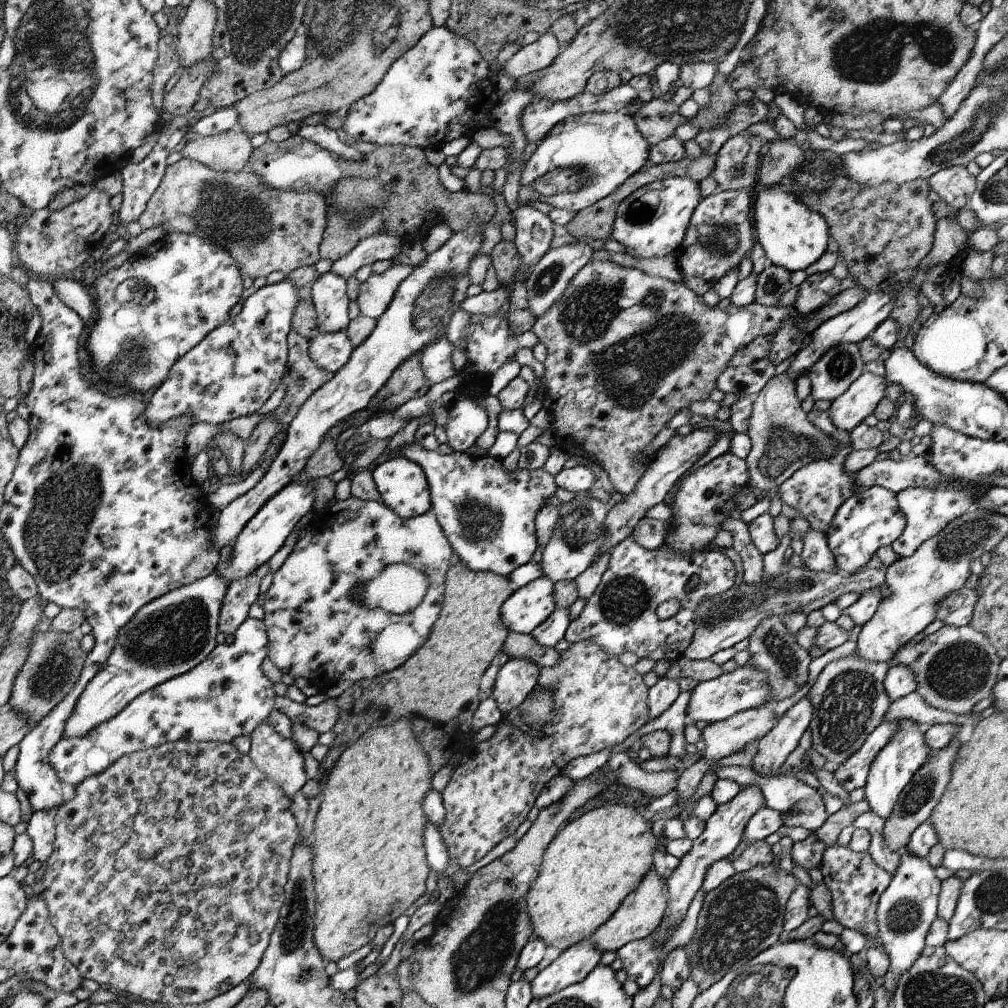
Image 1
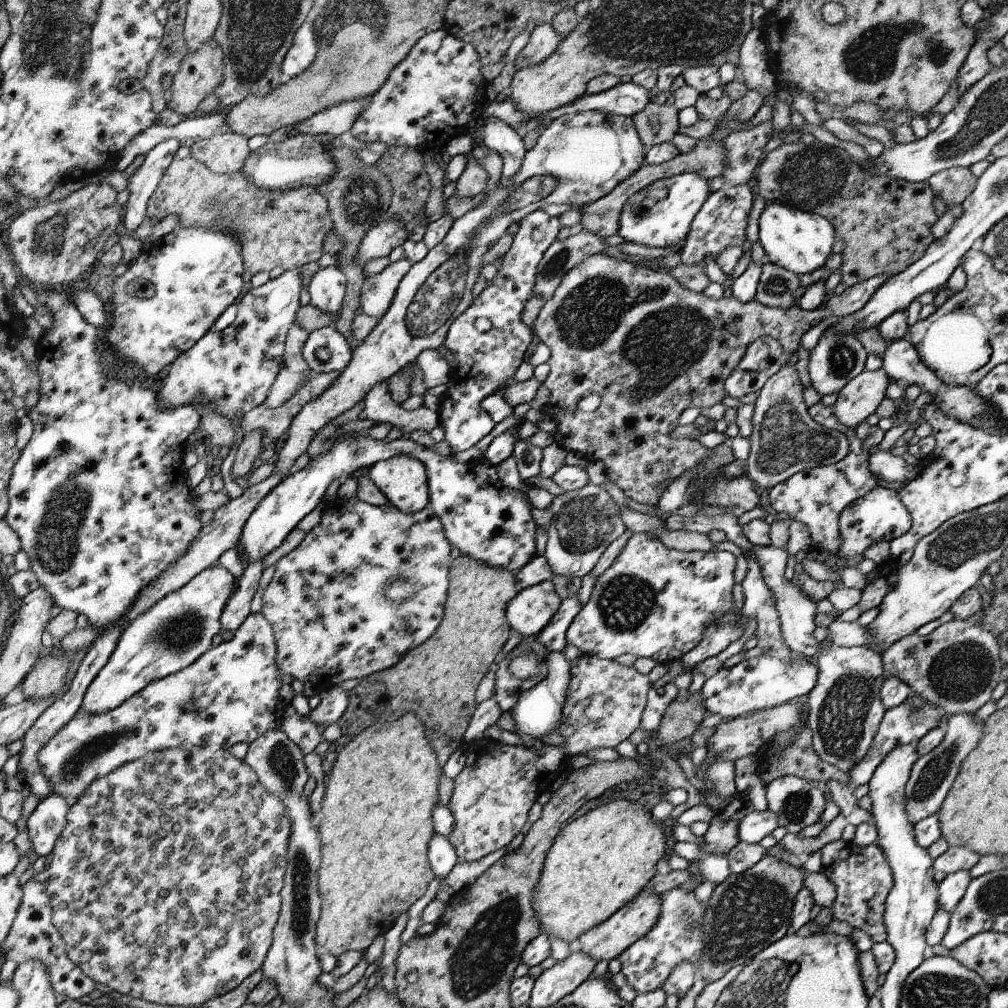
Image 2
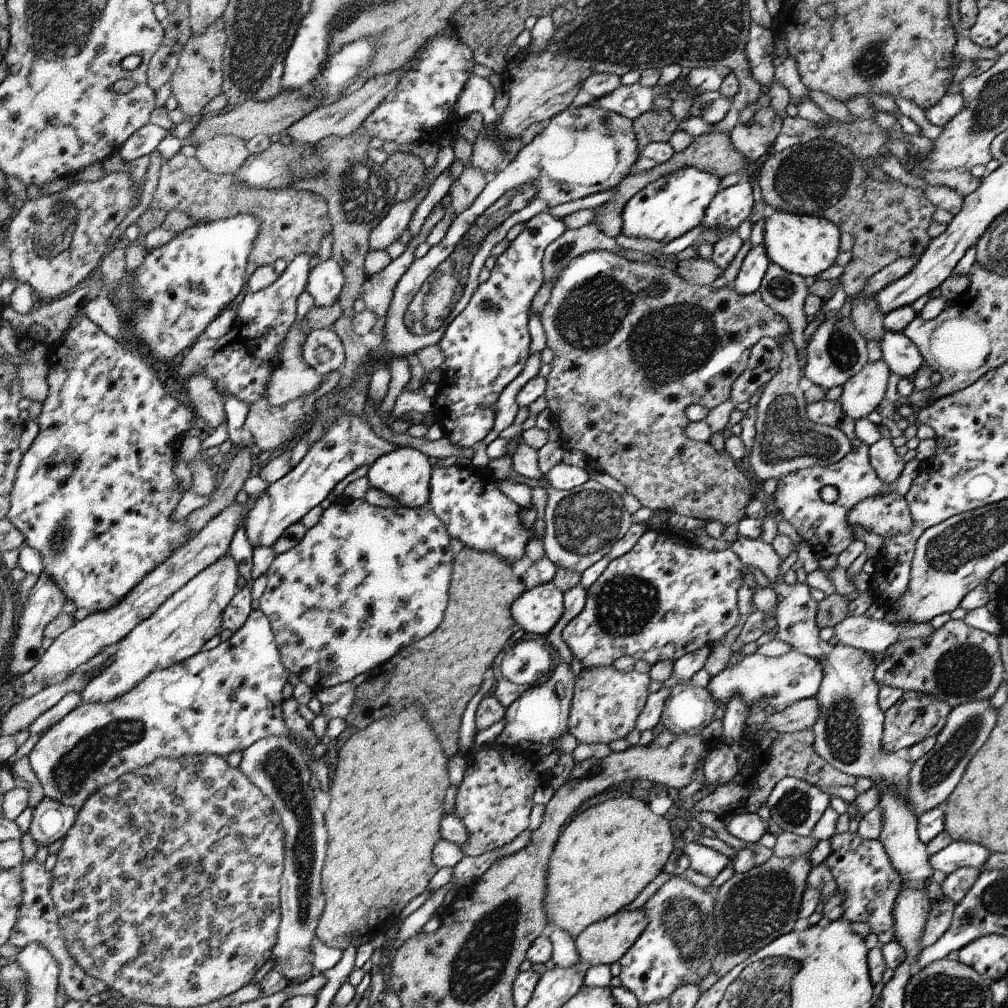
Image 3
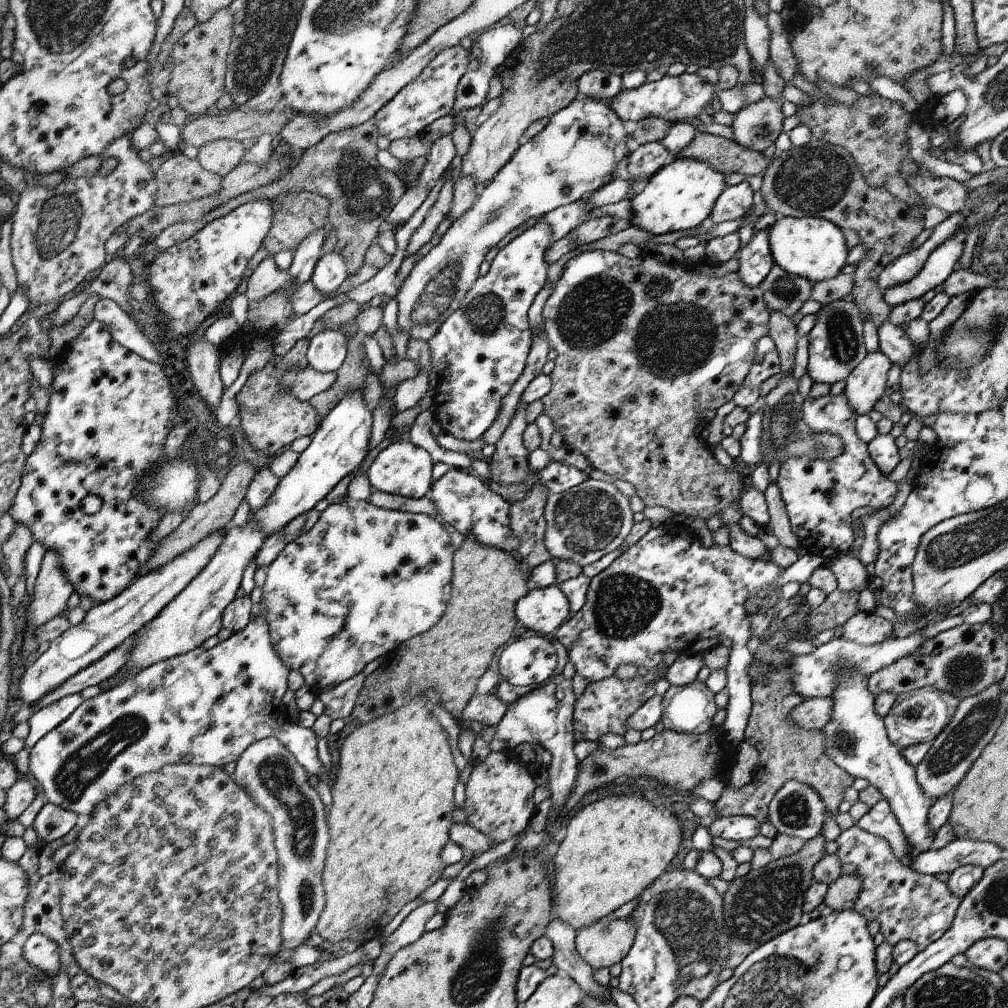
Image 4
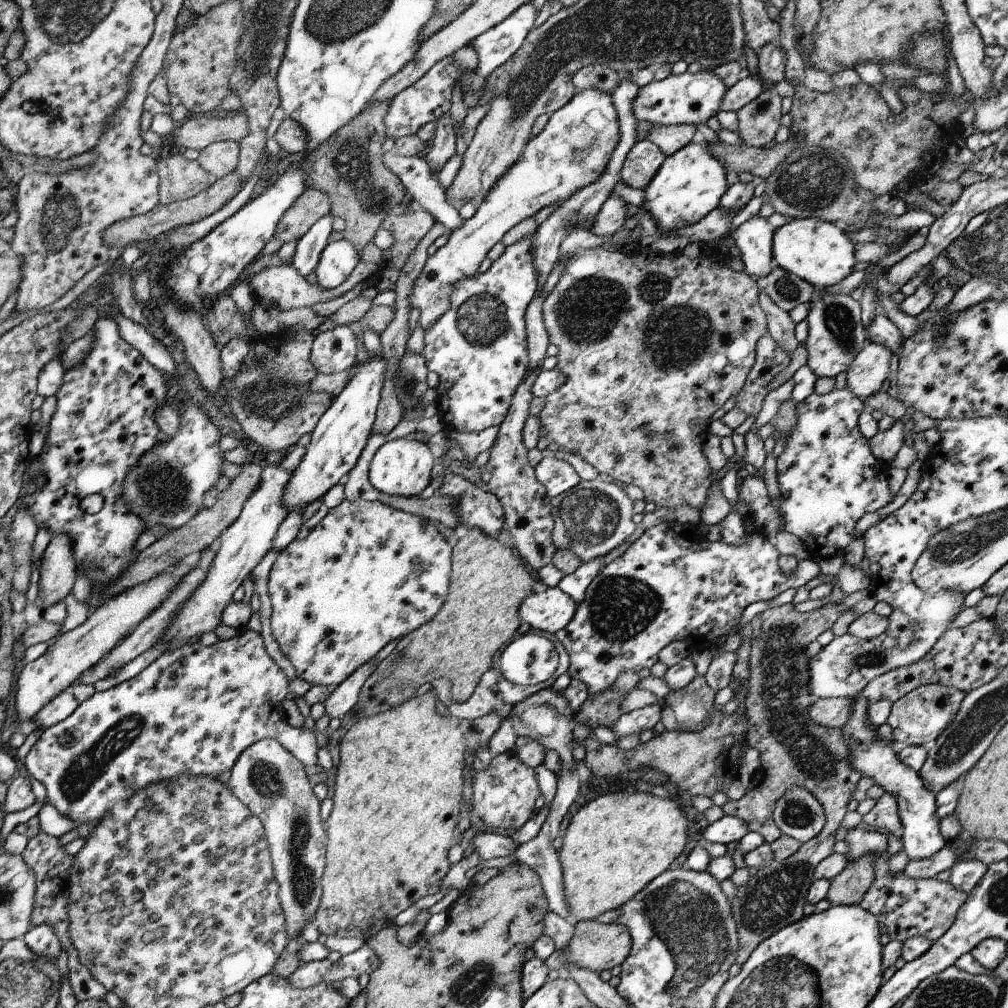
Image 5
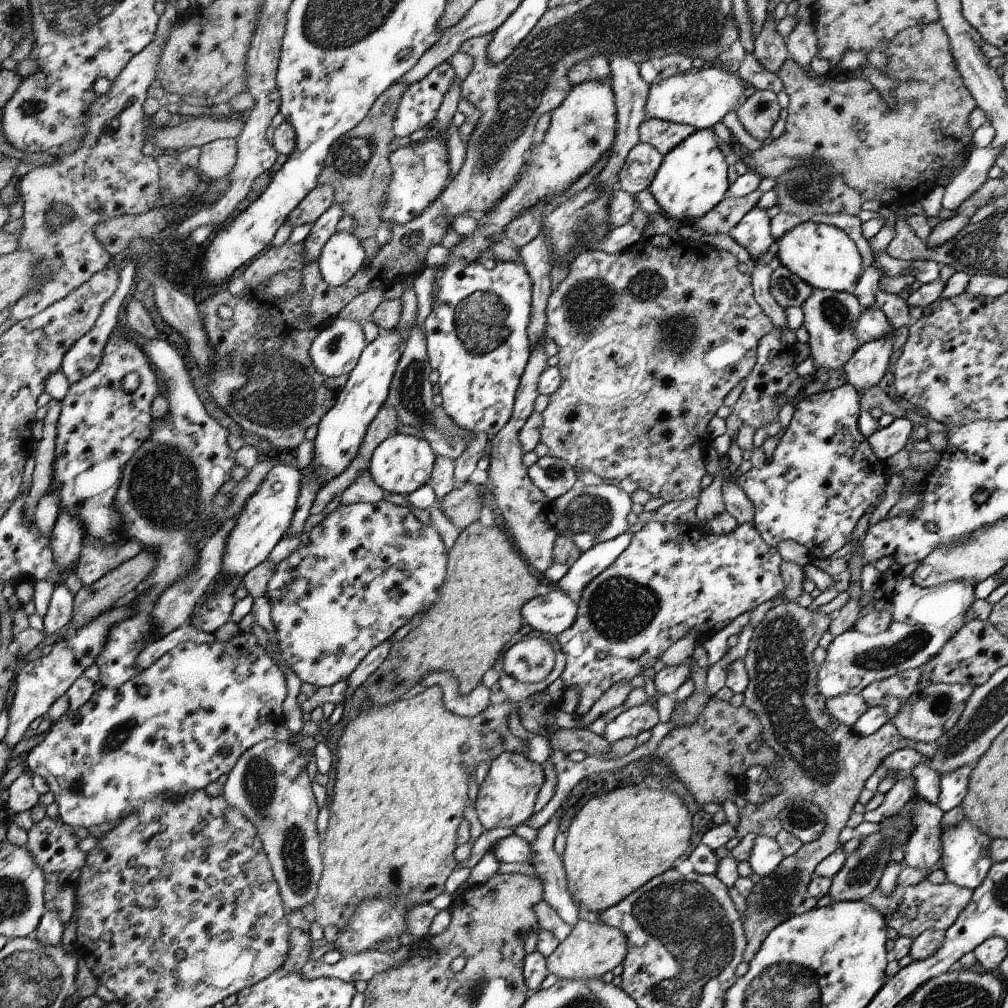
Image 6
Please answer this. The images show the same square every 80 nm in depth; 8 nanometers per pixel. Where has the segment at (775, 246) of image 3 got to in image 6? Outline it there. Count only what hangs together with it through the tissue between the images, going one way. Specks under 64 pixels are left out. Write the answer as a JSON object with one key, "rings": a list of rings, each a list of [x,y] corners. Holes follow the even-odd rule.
{"rings":[[[806,221],[785,232],[777,241],[777,259],[812,288],[842,292],[854,289],[861,276],[862,257],[856,243],[837,226]]]}

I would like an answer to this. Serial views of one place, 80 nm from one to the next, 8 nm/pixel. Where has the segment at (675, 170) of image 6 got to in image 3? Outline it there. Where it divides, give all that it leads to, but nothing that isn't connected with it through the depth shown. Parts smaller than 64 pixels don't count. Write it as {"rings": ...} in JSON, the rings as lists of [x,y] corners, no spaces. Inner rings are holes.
{"rings":[[[694,166],[658,178],[628,200],[622,212],[622,234],[669,244],[701,224],[706,208],[719,192],[720,181],[718,176]]]}

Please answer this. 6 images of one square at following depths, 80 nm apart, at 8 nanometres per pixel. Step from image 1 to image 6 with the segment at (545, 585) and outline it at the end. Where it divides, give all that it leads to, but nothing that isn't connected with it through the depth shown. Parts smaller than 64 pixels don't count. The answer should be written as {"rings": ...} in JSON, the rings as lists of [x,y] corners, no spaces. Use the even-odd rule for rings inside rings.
{"rings":[[[562,589],[551,590],[546,595],[529,600],[523,608],[522,616],[534,631],[538,630],[542,634],[554,634],[557,637],[561,632],[572,627],[577,620],[577,604]]]}

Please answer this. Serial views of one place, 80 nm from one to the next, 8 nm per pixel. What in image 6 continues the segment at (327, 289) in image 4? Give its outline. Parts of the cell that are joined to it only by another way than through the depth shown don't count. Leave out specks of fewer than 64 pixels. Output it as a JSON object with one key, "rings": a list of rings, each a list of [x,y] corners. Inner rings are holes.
{"rings":[[[348,229],[330,237],[317,261],[326,284],[336,288],[352,279],[366,258],[364,243]]]}

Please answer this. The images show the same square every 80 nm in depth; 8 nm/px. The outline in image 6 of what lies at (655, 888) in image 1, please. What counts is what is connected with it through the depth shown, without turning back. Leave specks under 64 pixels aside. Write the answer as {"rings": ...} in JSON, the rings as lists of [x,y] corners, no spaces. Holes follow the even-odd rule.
{"rings":[[[580,919],[573,931],[560,942],[557,950],[548,960],[549,972],[556,974],[559,979],[600,979],[605,972],[614,970],[629,952],[628,937],[625,932],[615,926],[602,922],[590,922]]]}

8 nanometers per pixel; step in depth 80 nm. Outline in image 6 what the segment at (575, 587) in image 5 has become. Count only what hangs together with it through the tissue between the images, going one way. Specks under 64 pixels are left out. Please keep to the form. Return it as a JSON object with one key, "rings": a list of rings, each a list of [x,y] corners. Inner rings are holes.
{"rings":[[[626,533],[590,547],[590,550],[582,553],[577,562],[565,572],[556,586],[565,593],[580,594],[628,548],[633,536],[633,533]]]}

